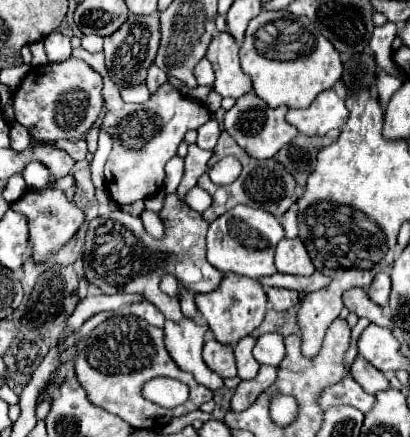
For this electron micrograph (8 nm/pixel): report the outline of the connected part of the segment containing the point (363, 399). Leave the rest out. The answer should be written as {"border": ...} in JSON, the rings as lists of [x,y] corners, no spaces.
{"border":[[[345,376],[337,384],[325,388],[319,394],[317,402],[323,412],[333,406],[353,406],[353,408],[361,410],[363,414],[367,414],[375,404],[375,396],[367,394],[351,376]]]}

